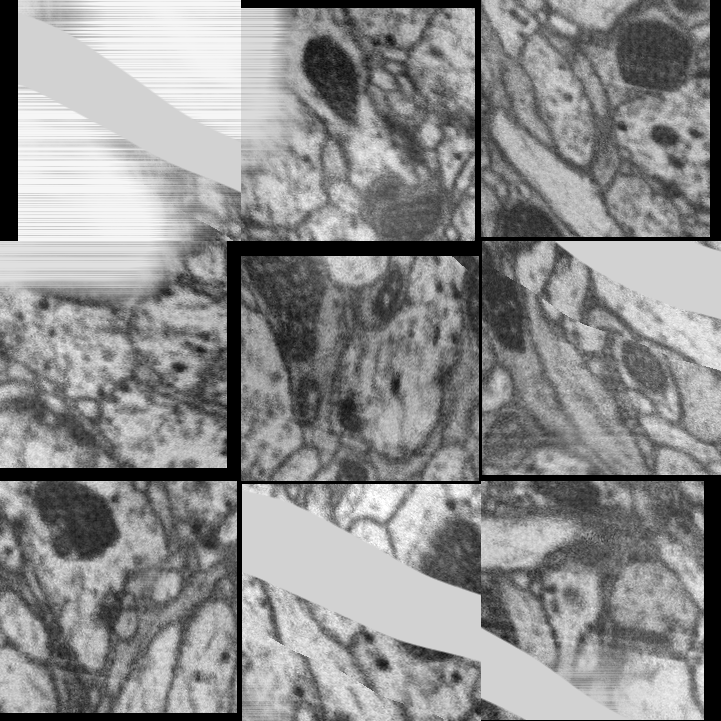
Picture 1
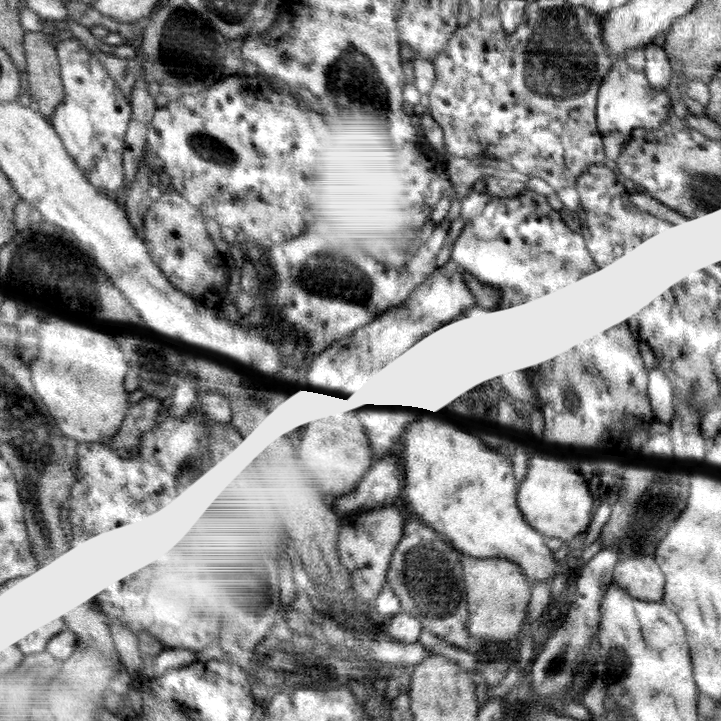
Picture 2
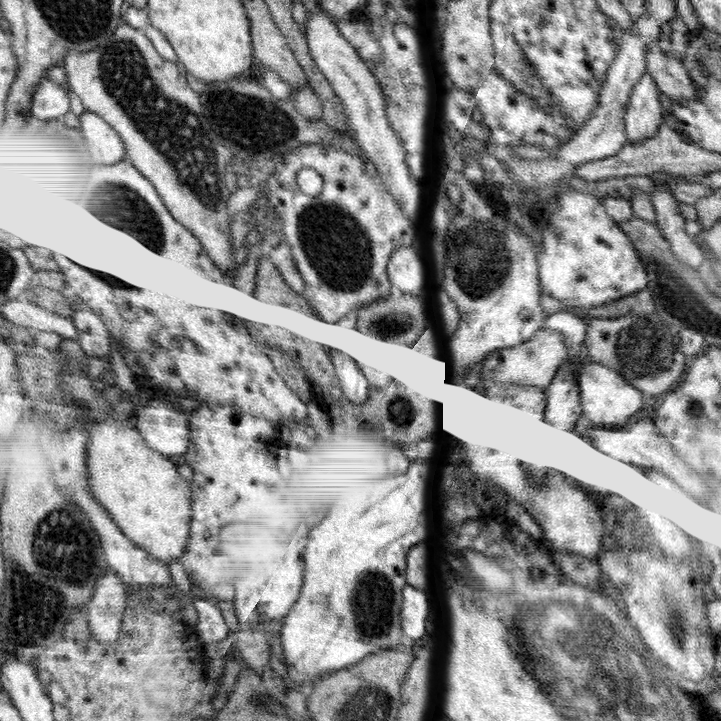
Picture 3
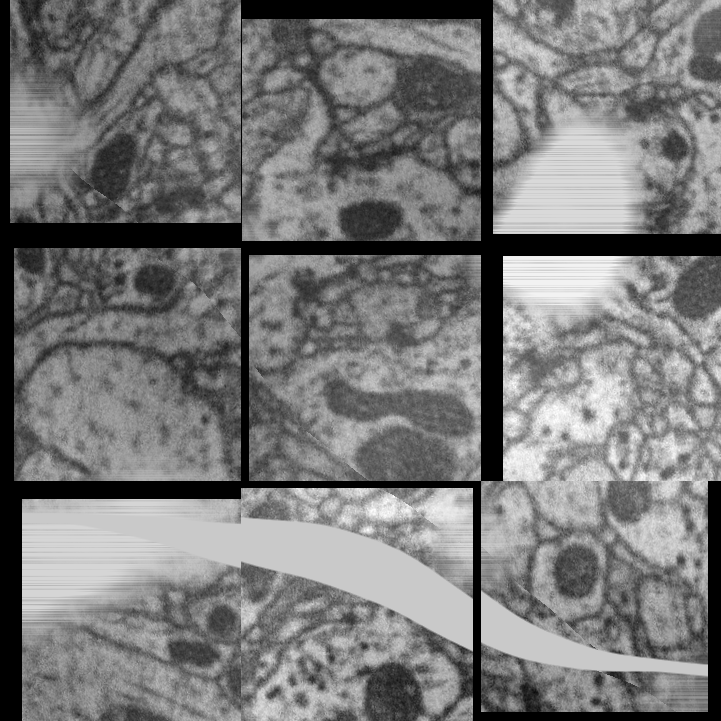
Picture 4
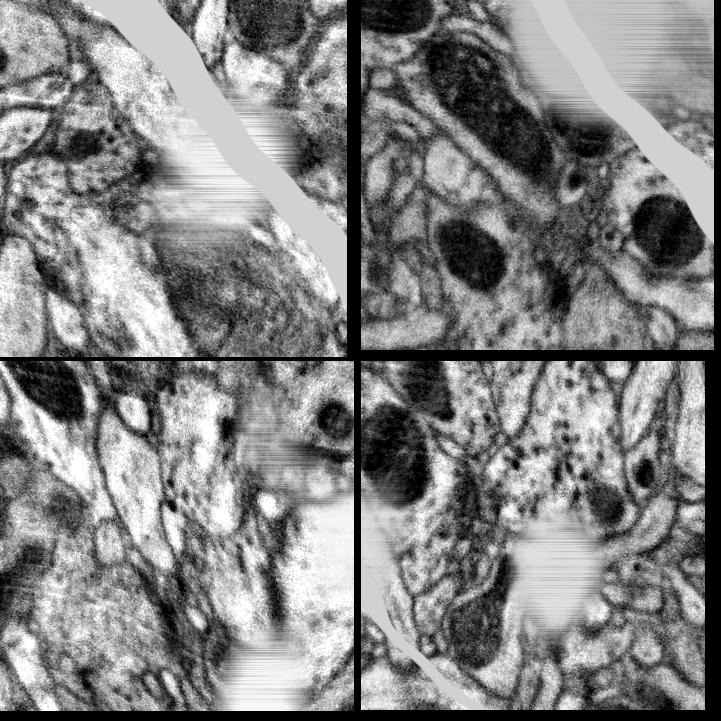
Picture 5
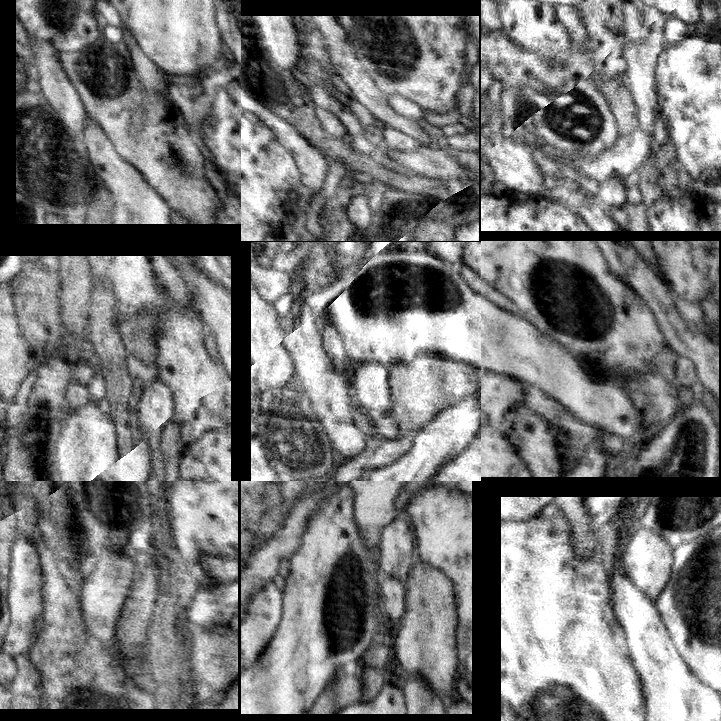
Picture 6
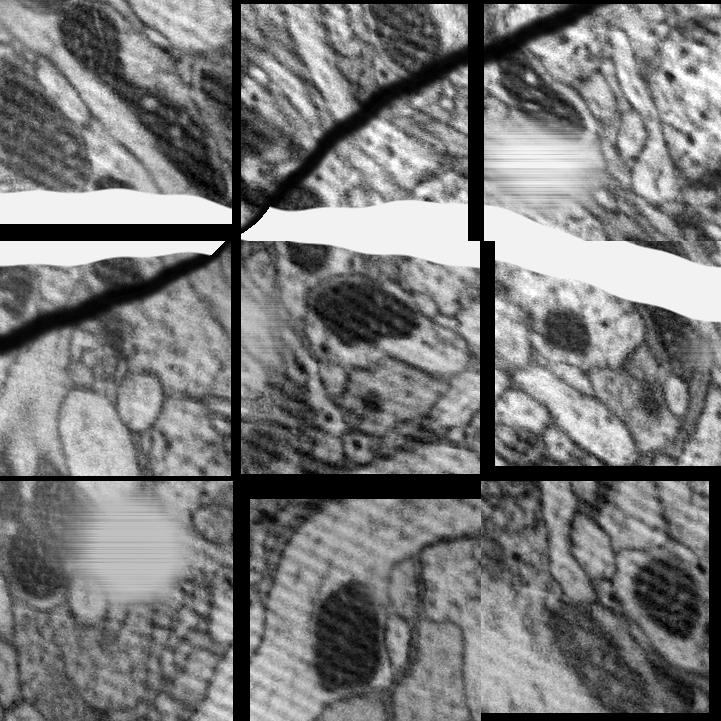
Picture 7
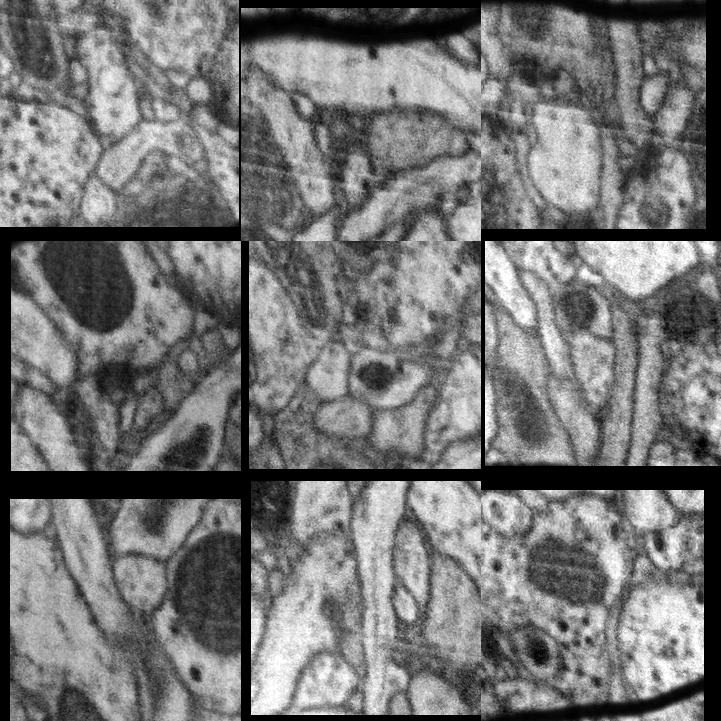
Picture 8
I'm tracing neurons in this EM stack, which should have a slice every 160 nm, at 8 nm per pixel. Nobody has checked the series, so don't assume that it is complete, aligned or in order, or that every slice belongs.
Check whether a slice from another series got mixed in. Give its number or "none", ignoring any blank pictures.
4

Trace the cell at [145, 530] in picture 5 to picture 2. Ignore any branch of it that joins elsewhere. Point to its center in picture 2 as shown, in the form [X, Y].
[79, 373]

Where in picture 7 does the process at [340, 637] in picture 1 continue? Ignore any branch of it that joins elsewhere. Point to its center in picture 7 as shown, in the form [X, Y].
[593, 549]

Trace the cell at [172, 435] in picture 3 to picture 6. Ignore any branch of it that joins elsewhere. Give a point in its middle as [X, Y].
[156, 409]

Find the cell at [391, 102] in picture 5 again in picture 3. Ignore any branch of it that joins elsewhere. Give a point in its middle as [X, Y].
[51, 101]

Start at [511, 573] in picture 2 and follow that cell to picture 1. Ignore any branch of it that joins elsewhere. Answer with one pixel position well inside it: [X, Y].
[715, 413]

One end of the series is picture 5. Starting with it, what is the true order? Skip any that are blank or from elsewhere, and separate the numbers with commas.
5, 3, 7, 6, 8, 1, 2

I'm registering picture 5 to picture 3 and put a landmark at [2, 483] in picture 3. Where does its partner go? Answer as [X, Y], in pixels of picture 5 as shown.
[1, 452]

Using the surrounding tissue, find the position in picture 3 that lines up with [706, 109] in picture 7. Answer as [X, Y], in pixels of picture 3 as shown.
[707, 108]

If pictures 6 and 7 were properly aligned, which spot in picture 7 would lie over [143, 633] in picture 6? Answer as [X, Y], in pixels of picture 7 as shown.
[110, 665]

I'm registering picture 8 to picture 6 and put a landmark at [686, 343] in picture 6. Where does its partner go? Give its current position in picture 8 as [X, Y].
[193, 330]

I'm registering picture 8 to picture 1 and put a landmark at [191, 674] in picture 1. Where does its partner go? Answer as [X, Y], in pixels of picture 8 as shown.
[222, 455]

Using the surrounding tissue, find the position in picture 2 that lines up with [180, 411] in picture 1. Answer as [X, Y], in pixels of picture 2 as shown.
[650, 211]

